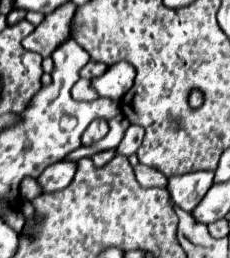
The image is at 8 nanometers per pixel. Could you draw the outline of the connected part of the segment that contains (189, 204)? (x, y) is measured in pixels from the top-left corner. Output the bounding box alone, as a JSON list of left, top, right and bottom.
[167,170,213,210]

